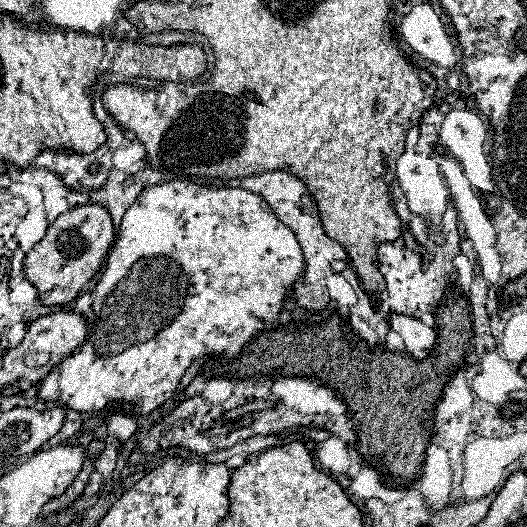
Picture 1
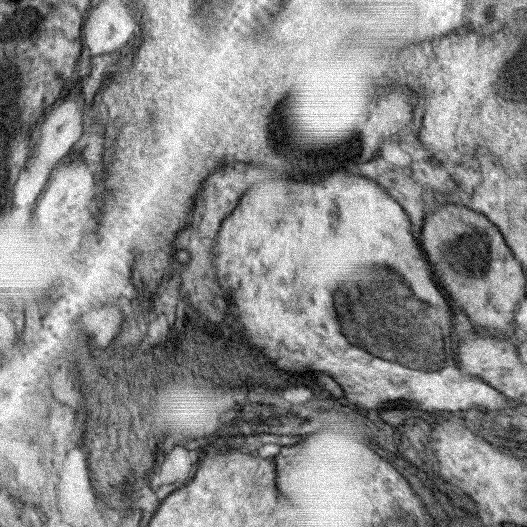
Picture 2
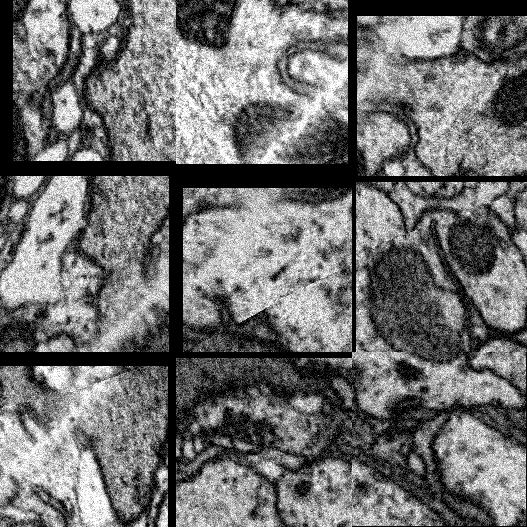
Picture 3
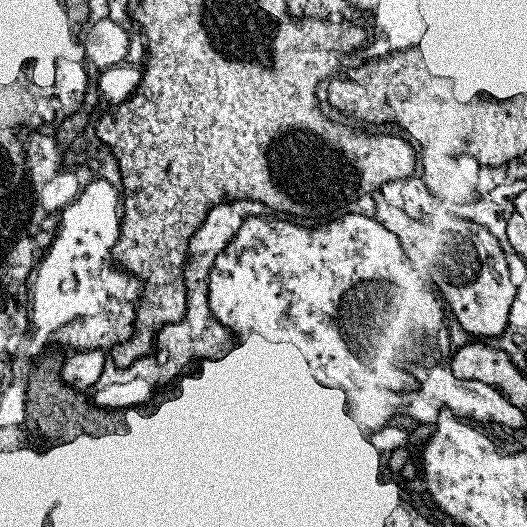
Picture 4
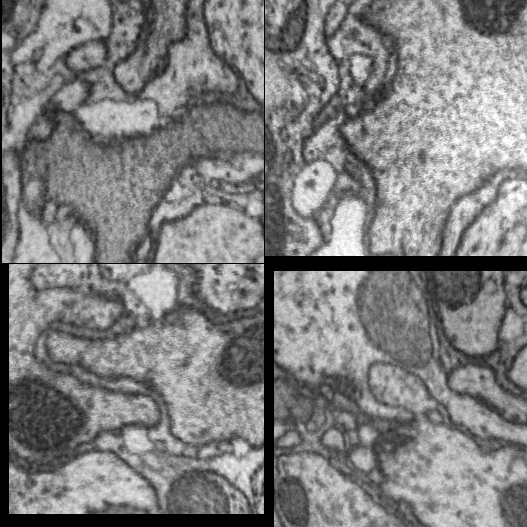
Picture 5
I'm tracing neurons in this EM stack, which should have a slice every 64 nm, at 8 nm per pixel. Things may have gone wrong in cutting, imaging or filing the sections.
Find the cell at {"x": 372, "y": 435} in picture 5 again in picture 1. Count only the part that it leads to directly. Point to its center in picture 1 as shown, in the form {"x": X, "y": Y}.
{"x": 234, "y": 248}

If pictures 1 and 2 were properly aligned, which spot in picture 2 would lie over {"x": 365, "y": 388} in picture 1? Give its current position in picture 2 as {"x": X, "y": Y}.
{"x": 156, "y": 388}

